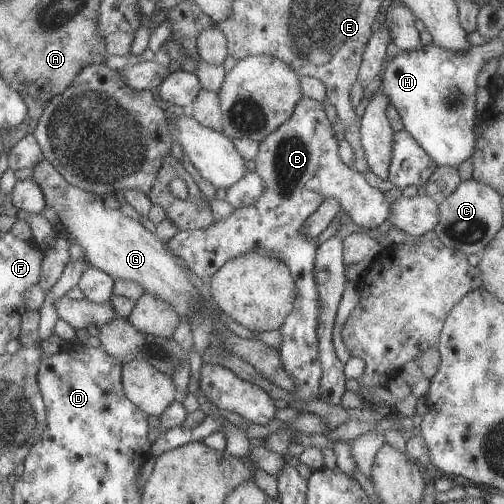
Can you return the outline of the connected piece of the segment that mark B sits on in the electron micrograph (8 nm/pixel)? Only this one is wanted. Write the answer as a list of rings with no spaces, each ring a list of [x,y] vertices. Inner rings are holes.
[[[302,97],[289,120],[258,143],[258,152],[253,158],[254,173],[261,178],[265,188],[257,200],[234,209],[227,218],[213,222],[207,228],[178,231],[165,242],[200,280],[208,280],[225,262],[241,254],[253,253],[259,248],[277,253],[276,259],[287,266],[296,290],[291,312],[278,329],[281,344],[277,350],[283,370],[297,382],[290,393],[299,403],[319,399],[322,374],[317,338],[319,306],[313,276],[316,240],[305,240],[305,234],[301,234],[299,228],[327,198],[335,198],[348,220],[367,230],[377,229],[389,216],[389,204],[384,194],[368,186],[363,173],[352,170],[341,161],[338,142],[331,131],[332,124],[325,116],[324,105]]]

